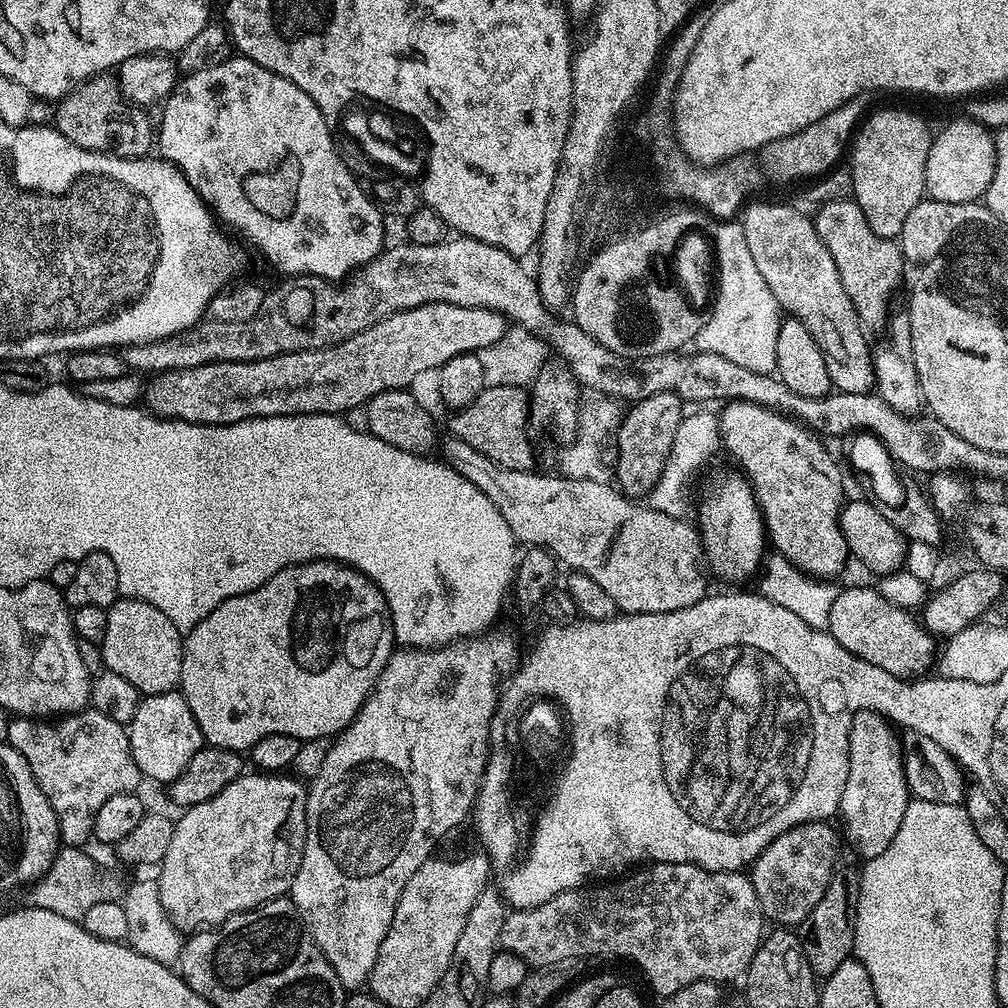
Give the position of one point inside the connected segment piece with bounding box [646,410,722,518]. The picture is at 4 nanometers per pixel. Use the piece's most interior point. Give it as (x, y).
(698, 439)

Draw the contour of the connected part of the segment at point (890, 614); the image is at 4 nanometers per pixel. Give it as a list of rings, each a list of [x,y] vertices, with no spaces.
[[[879,587],[843,588],[834,598],[834,606],[830,606],[830,618],[826,629],[838,642],[838,646],[846,646],[850,654],[860,660],[871,662],[873,666],[882,666],[895,676],[920,678],[927,668],[933,667],[938,656],[938,640],[931,632],[924,629],[923,623],[916,620],[907,608],[899,608],[888,602],[880,593]]]

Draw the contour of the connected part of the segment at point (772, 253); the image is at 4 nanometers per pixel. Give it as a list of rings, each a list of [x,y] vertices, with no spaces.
[[[760,200],[757,204],[749,203],[742,212],[742,223],[746,232],[747,245],[750,246],[751,257],[758,266],[774,298],[781,309],[789,317],[795,318],[810,330],[814,342],[822,350],[826,358],[826,370],[830,374],[833,389],[846,394],[862,394],[872,392],[876,387],[876,367],[872,365],[873,349],[868,349],[866,329],[861,324],[854,310],[854,302],[850,302],[850,294],[842,287],[842,278],[838,278],[838,266],[834,266],[834,258],[830,258],[830,250],[818,238],[813,217],[803,216],[796,208],[788,204],[767,204]]]

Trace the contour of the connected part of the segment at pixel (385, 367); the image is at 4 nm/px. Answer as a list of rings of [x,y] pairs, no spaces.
[[[423,304],[417,308],[411,308],[405,312],[394,314],[390,318],[382,318],[374,326],[362,330],[353,336],[346,336],[336,344],[330,344],[327,348],[315,348],[313,352],[287,352],[281,356],[266,358],[265,360],[251,360],[250,362],[218,362],[194,366],[193,369],[178,369],[172,372],[158,372],[147,381],[142,397],[143,403],[150,409],[152,415],[163,416],[166,420],[185,420],[191,424],[233,424],[243,420],[253,420],[259,416],[297,416],[298,414],[348,414],[351,408],[363,409],[368,400],[376,394],[395,388],[407,389],[409,384],[422,370],[434,370],[441,368],[450,358],[467,352],[479,352],[483,347],[492,346],[508,335],[509,321],[505,320],[501,312],[495,312],[489,308],[471,308],[470,306],[454,306],[453,304]]]

